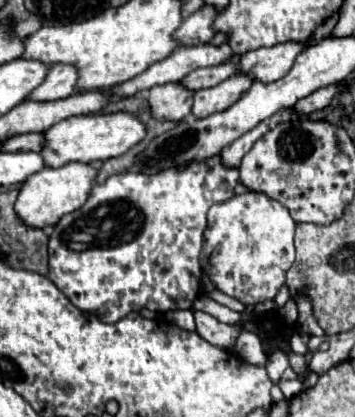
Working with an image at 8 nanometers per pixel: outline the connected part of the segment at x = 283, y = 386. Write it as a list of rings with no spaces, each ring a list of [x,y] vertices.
[[[281,380],[278,386],[286,399],[290,399],[296,394],[299,394],[303,389],[302,382],[299,380]]]

